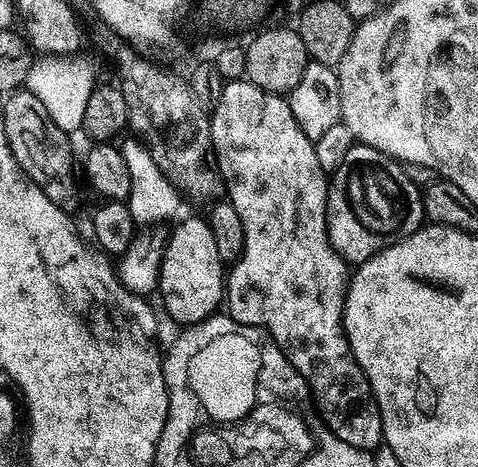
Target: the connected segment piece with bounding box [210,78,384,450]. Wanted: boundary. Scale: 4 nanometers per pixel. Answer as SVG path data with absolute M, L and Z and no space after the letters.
M246 78L225 83L222 98L218 98L218 102L210 110L210 115L212 118L212 148L216 151L216 169L220 171L220 178L226 189L227 203L232 204L234 210L238 210L238 218L242 218L242 230L246 234L244 255L231 265L226 276L227 315L240 324L263 328L267 332L269 338L282 350L282 354L286 354L286 358L292 363L294 370L298 370L298 374L302 374L302 378L308 384L311 392L315 415L320 417L324 425L332 431L333 436L342 438L342 442L355 448L375 450L381 447L384 438L382 414L378 410L378 402L374 398L370 382L364 376L364 371L358 366L344 333L344 296L348 292L350 268L346 261L332 249L332 243L328 240L328 186L330 180L322 166L319 165L318 154L315 153L315 143L310 138L306 138L306 134L302 134L302 126L298 126L298 122L294 122L294 114L283 95L262 90Z

